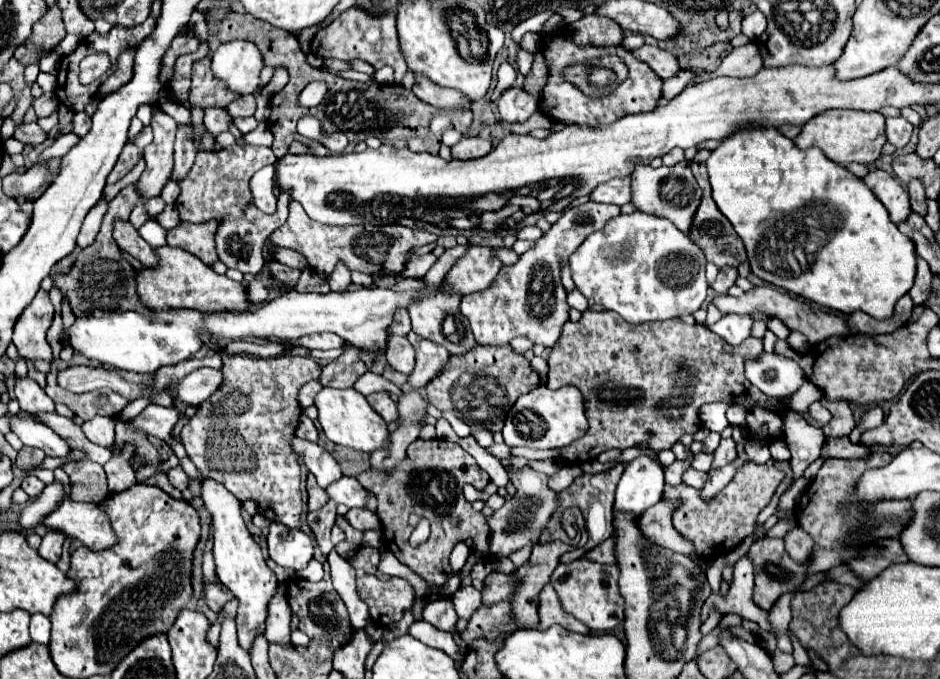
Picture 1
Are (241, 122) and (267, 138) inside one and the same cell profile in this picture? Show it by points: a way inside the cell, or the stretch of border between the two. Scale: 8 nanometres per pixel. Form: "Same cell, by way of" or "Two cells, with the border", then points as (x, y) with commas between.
Two cells, with the border (243, 136), (254, 131), (260, 124)

